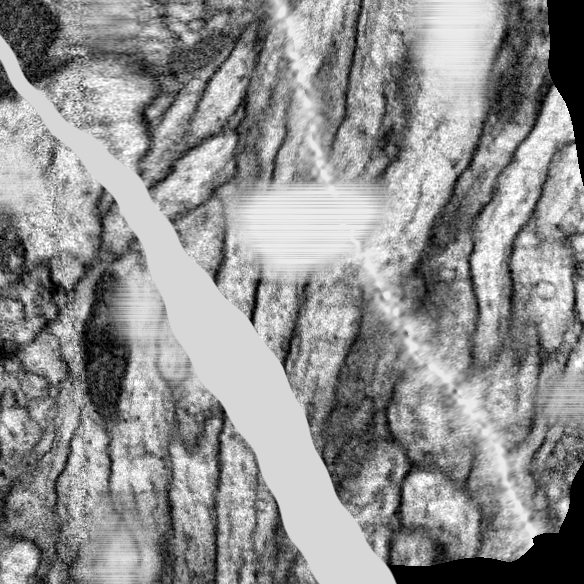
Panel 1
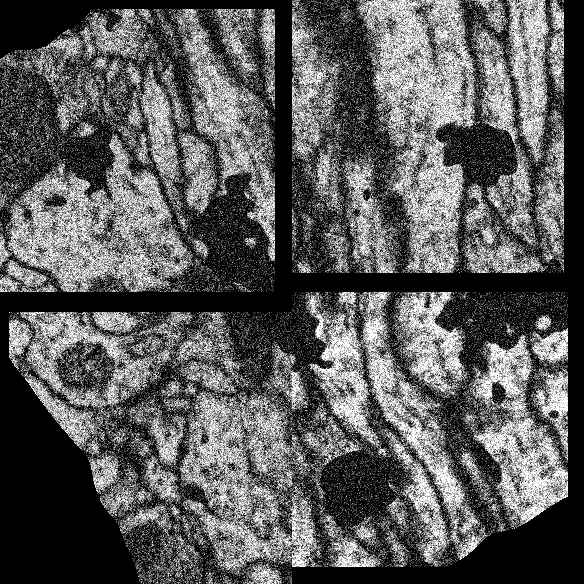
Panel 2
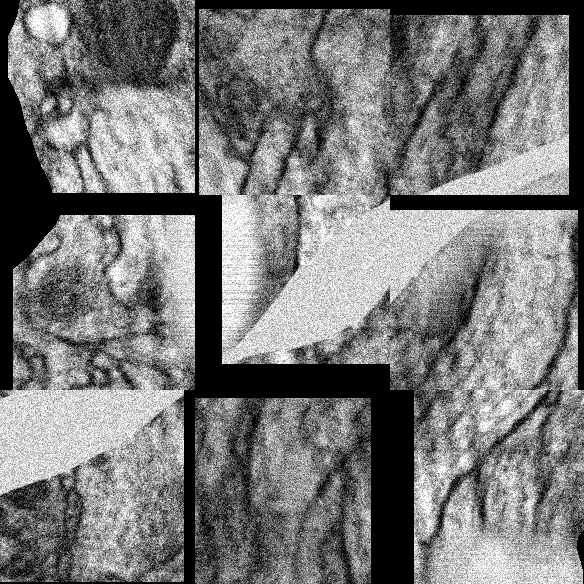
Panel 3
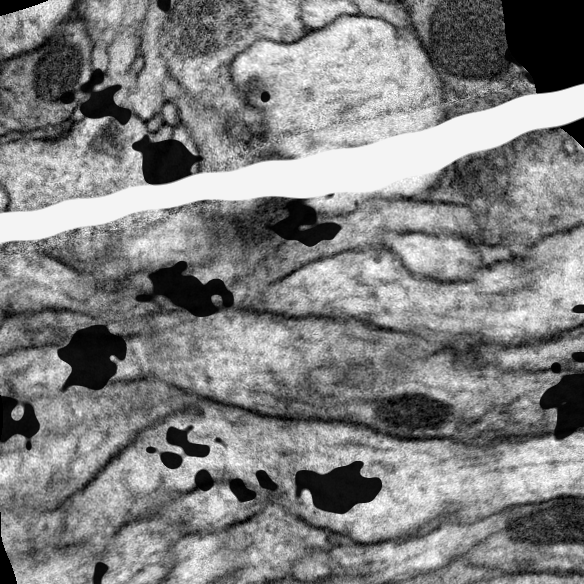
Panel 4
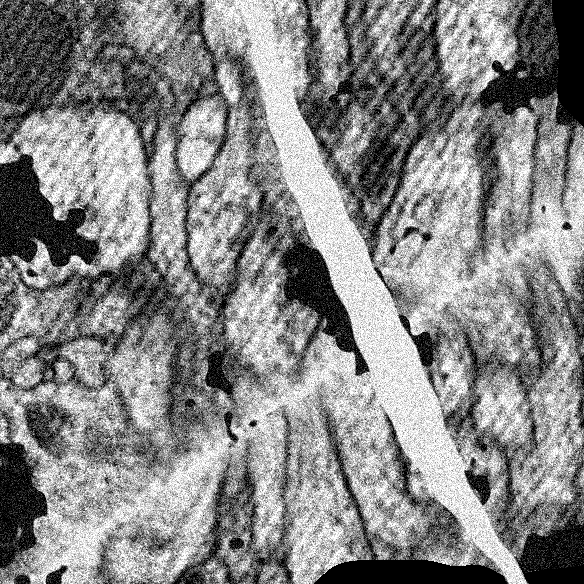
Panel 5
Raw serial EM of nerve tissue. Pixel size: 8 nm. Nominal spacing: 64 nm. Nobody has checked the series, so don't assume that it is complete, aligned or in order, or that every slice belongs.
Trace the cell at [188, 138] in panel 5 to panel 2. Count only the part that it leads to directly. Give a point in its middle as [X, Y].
[201, 171]

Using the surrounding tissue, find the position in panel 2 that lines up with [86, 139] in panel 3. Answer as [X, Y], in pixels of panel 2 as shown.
[13, 252]

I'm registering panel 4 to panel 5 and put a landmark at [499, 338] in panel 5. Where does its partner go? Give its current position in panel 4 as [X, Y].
[267, 545]

